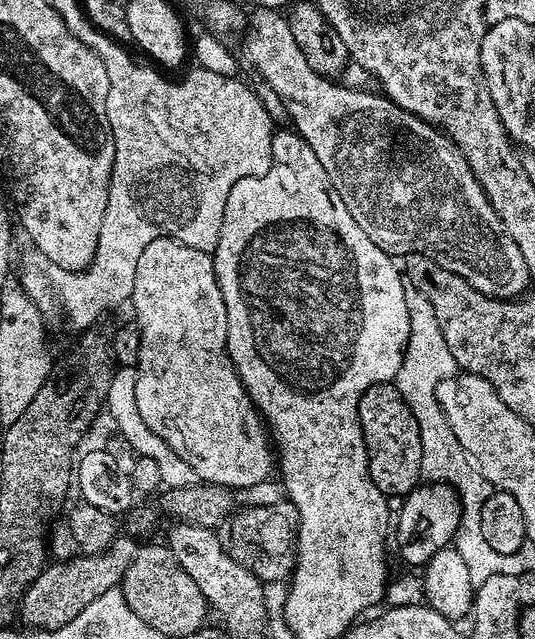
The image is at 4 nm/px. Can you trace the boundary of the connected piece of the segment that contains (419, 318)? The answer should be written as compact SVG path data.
M405 286L404 292L406 293L406 309L410 313L410 337L404 350L404 360L398 369L394 382L398 393L402 393L406 405L410 405L410 413L414 413L414 421L418 421L418 433L422 433L421 476L430 483L450 484L456 490L456 494L460 496L460 527L456 530L454 546L458 553L462 553L462 561L466 561L466 569L470 569L473 584L479 585L482 581L486 581L488 571L496 571L496 567L500 567L500 563L504 563L504 559L496 559L496 555L492 555L492 551L488 551L488 547L484 547L484 543L480 543L482 535L482 513L480 510L482 505L486 505L486 497L492 495L494 488L491 483L486 481L486 477L478 470L476 464L472 462L468 452L462 449L458 437L454 437L454 429L450 429L450 425L436 400L436 386L444 379L453 378L457 374L458 368L450 349L446 349L442 329L438 329L438 317L434 317L434 308L430 306L430 301L426 301L426 297L417 287Z

